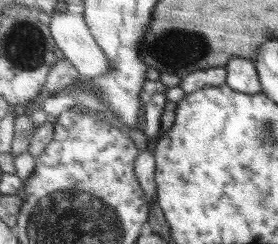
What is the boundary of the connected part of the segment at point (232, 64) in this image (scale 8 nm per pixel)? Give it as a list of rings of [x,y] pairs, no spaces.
[[[232,59],[224,65],[228,69],[225,83],[234,91],[242,93],[261,93],[261,78],[257,66],[250,59]]]

